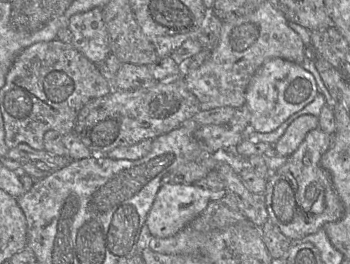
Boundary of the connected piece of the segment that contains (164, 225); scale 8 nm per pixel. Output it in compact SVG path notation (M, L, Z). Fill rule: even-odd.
M163 184L145 222L151 235L167 238L181 231L206 209L211 192L196 184Z

